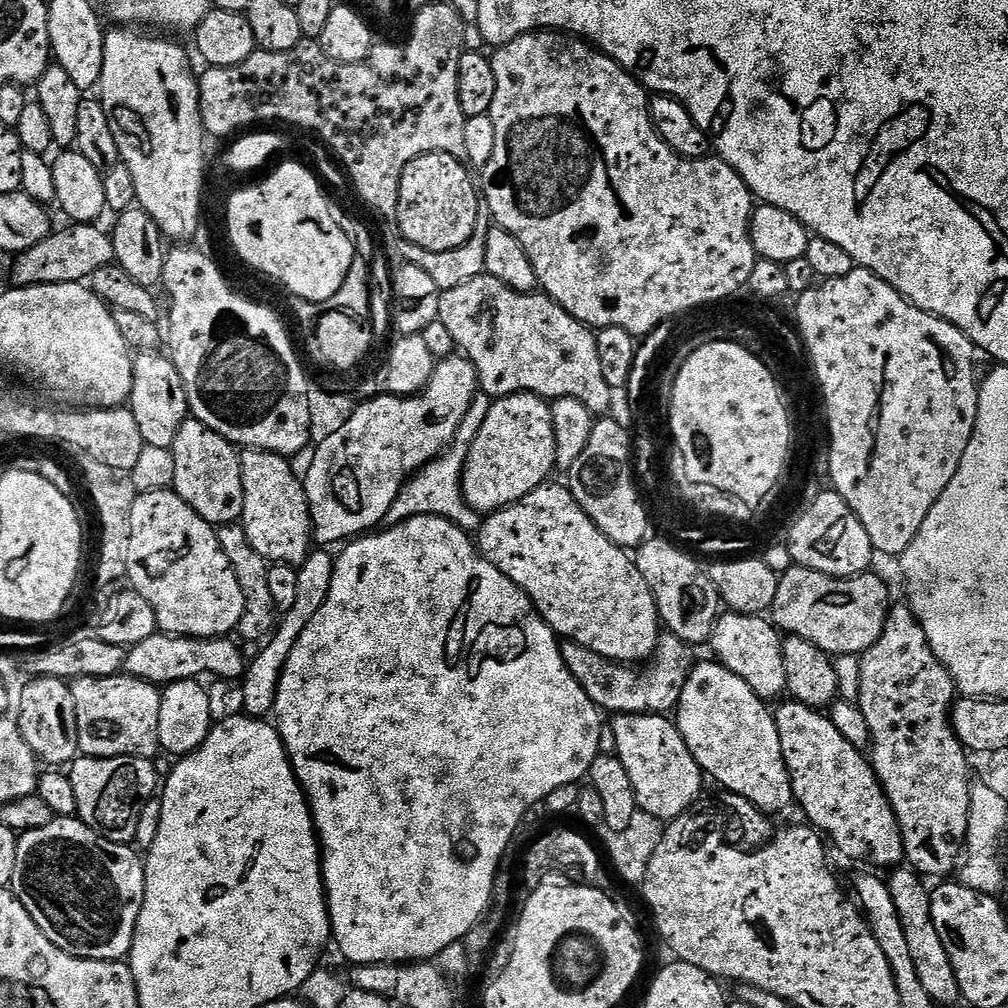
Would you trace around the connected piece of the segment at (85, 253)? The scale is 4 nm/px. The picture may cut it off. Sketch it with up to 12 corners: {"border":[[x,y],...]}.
{"border":[[67,225],[19,253],[11,283],[79,284],[114,261],[111,236]]}

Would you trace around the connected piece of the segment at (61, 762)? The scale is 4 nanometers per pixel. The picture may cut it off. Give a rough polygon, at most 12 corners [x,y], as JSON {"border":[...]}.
{"border":[[37,676],[15,717],[41,765],[80,752],[69,681]]}

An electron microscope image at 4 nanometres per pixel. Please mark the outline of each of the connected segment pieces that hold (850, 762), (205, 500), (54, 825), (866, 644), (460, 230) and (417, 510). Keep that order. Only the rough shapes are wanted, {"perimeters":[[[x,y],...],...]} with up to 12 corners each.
{"perimeters":[[[823,711],[774,715],[805,821],[895,869],[904,839],[869,757]],[[188,418],[171,487],[207,523],[244,515],[240,452]],[[76,816],[19,837],[10,890],[83,960],[124,960],[144,860]],[[794,566],[770,619],[833,658],[882,638],[888,588]],[[449,152],[400,173],[399,235],[458,250],[482,216],[469,165]],[[477,395],[455,440],[404,481],[389,525],[461,495],[468,448],[486,422]]]}

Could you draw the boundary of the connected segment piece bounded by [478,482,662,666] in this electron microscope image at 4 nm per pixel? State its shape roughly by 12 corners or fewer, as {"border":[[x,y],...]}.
{"border":[[563,483],[481,523],[481,554],[557,637],[651,660],[635,559]]}

